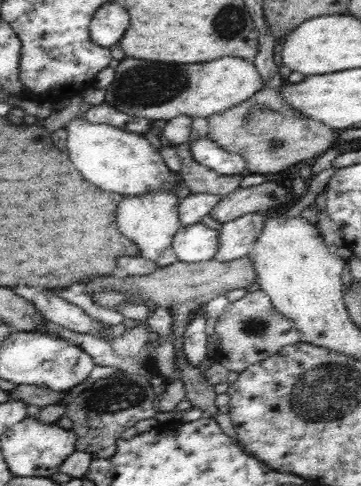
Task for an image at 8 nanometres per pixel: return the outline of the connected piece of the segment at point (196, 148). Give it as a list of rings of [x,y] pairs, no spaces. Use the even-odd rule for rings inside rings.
[[[209,138],[191,142],[191,153],[193,159],[215,170],[221,176],[233,176],[234,174],[243,174],[246,171],[247,162],[243,156],[227,152],[224,148],[213,143]]]

